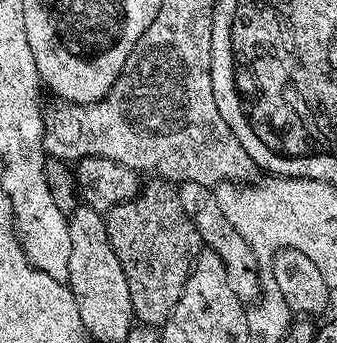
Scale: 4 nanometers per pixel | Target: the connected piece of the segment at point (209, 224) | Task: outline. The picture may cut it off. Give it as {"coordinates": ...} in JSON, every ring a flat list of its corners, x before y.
{"coordinates":[[184,181,177,186,177,190,180,207,188,211,188,219,192,219,203,246,209,252,220,255,220,263,224,263,224,271,228,271,228,283,232,286,232,292,243,303,257,302,264,289,262,277,258,274,260,259,252,251,252,247,242,241,242,236,232,227,232,223,224,219,224,211,220,211,220,203,216,199,214,189,209,185]]}

